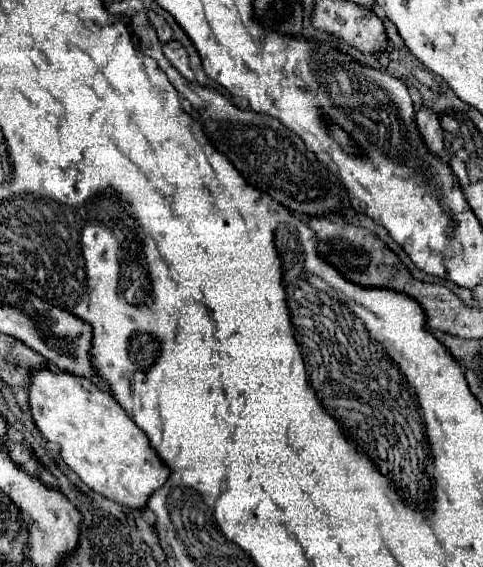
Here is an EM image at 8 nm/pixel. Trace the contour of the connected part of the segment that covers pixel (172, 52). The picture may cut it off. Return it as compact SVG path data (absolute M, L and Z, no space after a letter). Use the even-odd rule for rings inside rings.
M170 40L170 42L166 42L166 44L162 46L162 50L164 50L166 58L172 62L172 66L174 66L186 80L194 82L194 72L192 72L192 68L190 68L190 60L188 60L186 48L184 48L178 40Z

